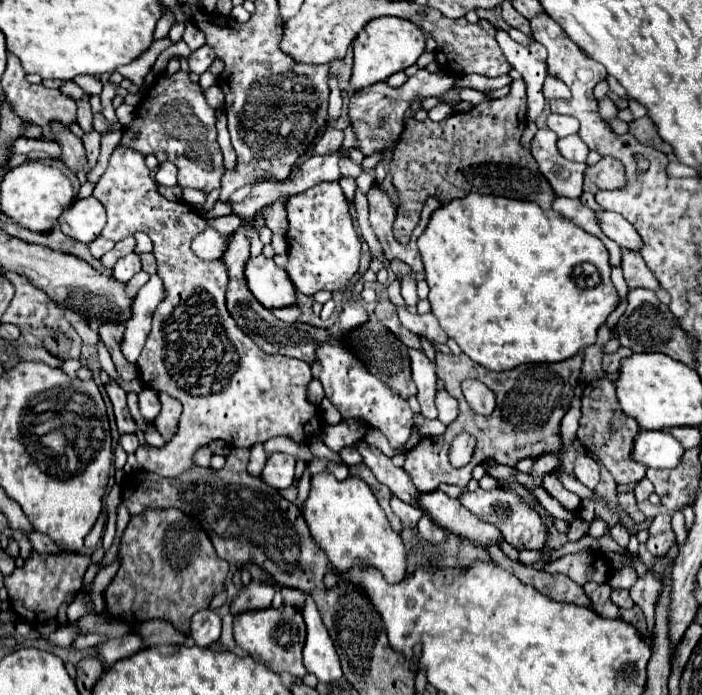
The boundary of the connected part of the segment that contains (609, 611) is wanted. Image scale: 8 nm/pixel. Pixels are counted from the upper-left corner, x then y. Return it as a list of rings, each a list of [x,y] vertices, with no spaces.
[[[586,583],[584,585],[584,593],[590,599],[590,609],[596,611],[600,617],[620,617],[620,609],[610,601],[610,585],[608,583]]]

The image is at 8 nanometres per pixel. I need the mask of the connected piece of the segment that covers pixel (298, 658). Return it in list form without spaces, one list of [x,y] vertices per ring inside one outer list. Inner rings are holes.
[[[280,605],[278,609],[268,607],[260,611],[244,611],[234,615],[234,639],[248,655],[260,655],[280,675],[304,677],[306,667],[302,663],[302,649],[306,643],[306,625],[302,613],[292,605]]]

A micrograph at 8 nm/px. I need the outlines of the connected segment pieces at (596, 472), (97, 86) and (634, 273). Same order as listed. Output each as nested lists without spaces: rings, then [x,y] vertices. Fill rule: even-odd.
[[[578,455],[574,461],[574,477],[588,489],[596,489],[600,483],[600,467],[588,455]]]
[[[80,75],[80,77],[76,77],[74,79],[88,95],[98,95],[100,91],[102,91],[102,83],[96,79],[96,77],[92,77],[92,75]]]
[[[622,249],[622,271],[624,271],[624,279],[630,289],[644,287],[644,289],[656,291],[660,287],[658,281],[654,281],[654,275],[650,273],[650,269],[646,269],[642,255],[636,251]]]

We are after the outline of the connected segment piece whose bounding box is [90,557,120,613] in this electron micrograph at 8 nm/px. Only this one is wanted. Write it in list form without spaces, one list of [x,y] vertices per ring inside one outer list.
[[[116,557],[114,562],[101,568],[93,580],[90,592],[92,594],[94,610],[97,613],[101,613],[106,608],[103,593],[116,575],[118,571],[118,565],[120,565],[120,561],[118,561],[118,557]]]

